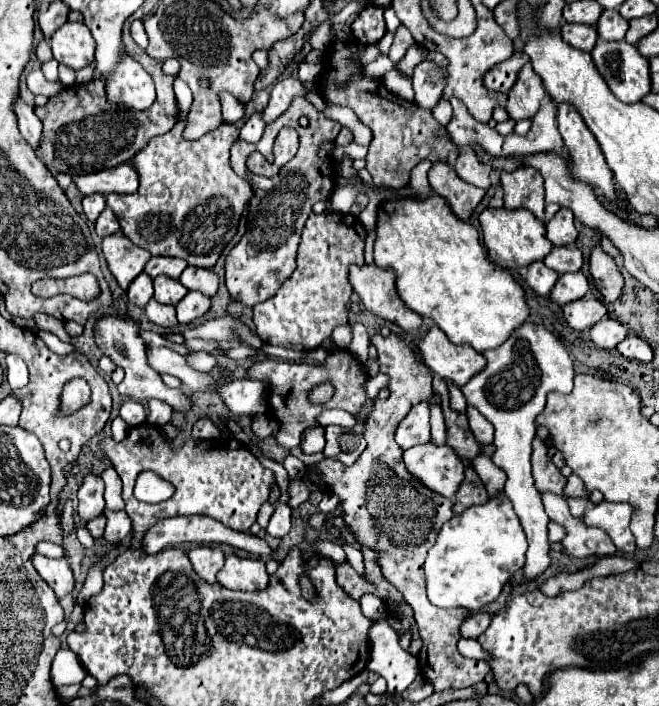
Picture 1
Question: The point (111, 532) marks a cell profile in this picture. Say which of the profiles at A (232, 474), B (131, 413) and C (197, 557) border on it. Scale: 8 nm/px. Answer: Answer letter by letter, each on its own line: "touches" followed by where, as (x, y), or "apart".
A: touches (129, 518)
B: apart
C: apart

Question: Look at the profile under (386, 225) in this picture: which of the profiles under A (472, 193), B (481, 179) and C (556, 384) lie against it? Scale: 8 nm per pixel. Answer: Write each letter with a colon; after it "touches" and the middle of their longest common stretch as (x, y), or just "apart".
A: touches (449, 206)
B: apart
C: touches (506, 338)

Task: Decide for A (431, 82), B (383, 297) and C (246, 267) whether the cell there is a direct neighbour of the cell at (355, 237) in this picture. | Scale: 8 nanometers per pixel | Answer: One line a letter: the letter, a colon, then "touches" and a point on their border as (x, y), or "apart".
A: apart
B: touches (349, 273)
C: touches (300, 238)

